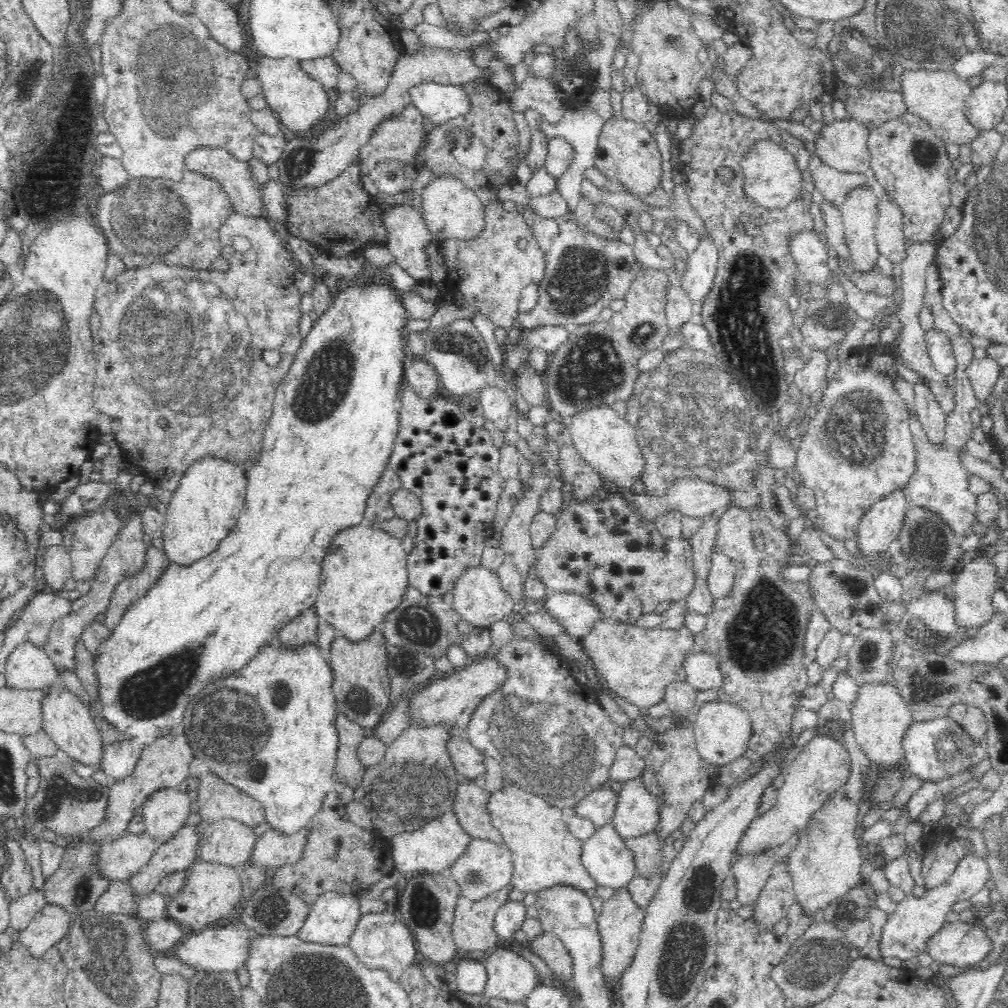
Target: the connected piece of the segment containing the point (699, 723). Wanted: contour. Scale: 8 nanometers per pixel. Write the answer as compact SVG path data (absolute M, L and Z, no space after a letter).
M719 699L704 702L693 724L694 736L700 756L716 766L725 766L740 759L751 733L751 718L742 707Z

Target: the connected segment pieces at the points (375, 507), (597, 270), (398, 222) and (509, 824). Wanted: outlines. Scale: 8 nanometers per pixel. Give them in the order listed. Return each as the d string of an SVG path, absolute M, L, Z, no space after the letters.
M390 466L381 472L379 481L372 487L365 508L365 521L374 523L393 518L392 496L402 489L402 481Z
M525 204L522 217L528 222L531 229L531 242L545 254L546 274L537 284L538 301L529 312L519 312L516 318L517 329L532 328L544 325L565 325L575 327L577 325L590 324L599 319L600 311L612 303L612 298L620 298L624 290L606 290L608 282L620 282L620 278L632 278L632 245L628 242L604 242L604 237L594 238L592 234L582 232L582 226L578 224L576 215L569 211L564 216L550 216L536 214Z
M409 204L400 205L399 207L390 208L383 213L384 225L388 229L388 242L387 247L394 255L396 263L401 266L417 281L428 278L430 275L429 256L427 249L434 240L432 234L428 232L425 225L422 213L414 209L414 206Z
M504 776L504 784L499 789L489 791L485 809L491 818L492 824L499 830L503 844L510 850L513 857L513 874L510 884L518 891L536 893L545 887L554 886L556 883L570 883L581 890L592 894L597 888L596 882L584 869L581 862L582 842L571 835L567 816L569 812L561 807L552 806L543 796L532 794L513 779Z

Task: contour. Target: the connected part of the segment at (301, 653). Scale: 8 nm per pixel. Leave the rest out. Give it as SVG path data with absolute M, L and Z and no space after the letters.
M272 642L262 649L244 668L237 670L230 677L218 679L216 682L208 684L202 694L198 694L188 702L184 716L181 719L183 732L188 736L190 745L194 749L195 758L201 759L220 778L248 793L261 803L264 809L265 822L270 824L270 828L279 834L297 834L297 832L307 827L312 816L320 812L326 798L334 791L333 783L336 777L335 768L339 740L335 727L337 704L332 688L332 679L332 671L328 661L320 655L317 645L308 644L298 651L288 651L288 647Z

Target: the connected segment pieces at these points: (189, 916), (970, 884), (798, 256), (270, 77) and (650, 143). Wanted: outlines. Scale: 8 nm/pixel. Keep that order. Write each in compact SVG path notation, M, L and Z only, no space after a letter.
M196 860L186 870L186 884L167 906L166 916L191 930L202 930L220 921L242 903L243 885L240 869L216 862Z
M976 853L964 856L956 871L942 886L929 889L922 897L907 895L897 904L893 914L887 914L887 922L883 927L879 941L879 952L881 960L887 957L900 958L902 961L918 957L928 949L928 940L946 924L946 916L959 901L970 900L980 890L984 889L990 880L989 865L984 858Z
M813 230L791 234L788 248L801 278L808 284L822 283L830 277L827 268L829 255L825 240Z
M268 55L257 56L257 80L268 108L274 111L282 124L294 132L302 134L312 125L320 126L321 120L331 114L333 93L320 82L310 77L296 58L274 58Z
M615 115L604 121L595 154L595 168L606 178L620 181L626 195L644 198L659 188L662 177L662 160L655 135L636 121Z

